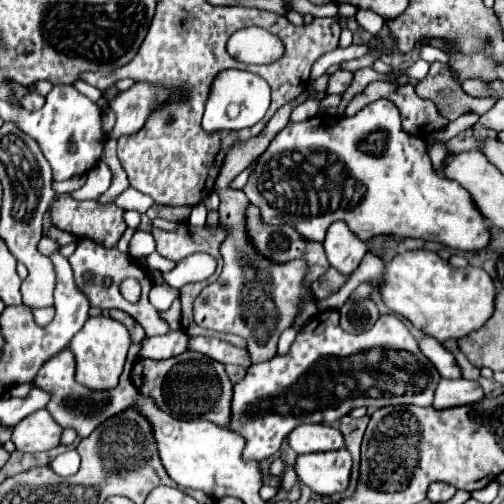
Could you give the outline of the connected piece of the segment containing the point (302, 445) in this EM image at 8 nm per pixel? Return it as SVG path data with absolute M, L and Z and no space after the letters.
M309 423L295 427L287 437L289 447L295 453L311 453L311 451L333 451L345 445L339 429L325 423Z

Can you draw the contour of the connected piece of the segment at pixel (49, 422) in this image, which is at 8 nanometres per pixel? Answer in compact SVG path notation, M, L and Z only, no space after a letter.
M39 409L25 419L21 419L13 427L11 441L15 443L17 451L23 453L37 453L37 451L49 451L59 445L61 427L51 419L51 415L45 409Z

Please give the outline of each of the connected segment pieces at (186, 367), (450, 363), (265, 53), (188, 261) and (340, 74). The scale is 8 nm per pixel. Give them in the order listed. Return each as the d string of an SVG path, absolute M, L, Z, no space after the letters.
M185 351L175 359L137 359L131 369L133 385L143 393L151 395L157 405L175 415L175 419L207 419L227 427L231 419L231 381L225 373L225 367L197 351Z
M423 337L417 343L419 343L419 349L423 351L423 355L427 355L427 359L435 365L435 369L439 371L441 377L445 377L445 379L461 377L453 353L449 353L439 341L435 341L433 337Z
M241 29L229 39L227 51L241 63L271 65L283 57L283 43L265 29Z
M193 253L181 259L171 271L163 273L163 281L171 287L183 287L187 283L197 283L209 279L217 269L217 263L207 253Z
M339 69L339 71L335 71L335 73L331 75L327 93L329 93L329 95L331 95L331 93L339 93L339 95L341 95L341 93L345 93L345 89L351 85L351 81L353 81L353 73Z

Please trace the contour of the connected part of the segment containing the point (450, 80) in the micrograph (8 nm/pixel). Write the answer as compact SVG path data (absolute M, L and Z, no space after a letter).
M431 63L429 73L425 79L421 79L415 87L417 95L423 99L429 99L435 103L437 111L447 117L449 121L457 119L463 113L487 113L497 99L491 97L471 97L461 89L461 83L451 75L449 67L445 63Z

